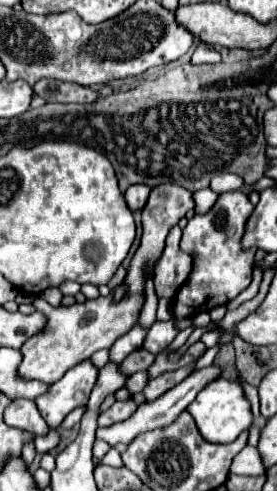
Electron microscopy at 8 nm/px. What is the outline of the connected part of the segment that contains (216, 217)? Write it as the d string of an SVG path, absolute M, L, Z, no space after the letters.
M237 189L237 191L221 193L215 205L205 215L195 213L189 219L187 227L183 229L181 251L193 255L193 269L173 299L173 305L171 305L173 317L169 321L155 321L155 325L149 329L145 337L145 343L143 343L145 349L149 349L151 353L159 353L177 337L179 333L177 321L193 317L201 311L211 311L213 307L225 305L233 301L243 289L249 287L257 248L243 250L239 241L243 235L243 225L251 215L251 209L253 209L253 203L245 195L245 191Z

